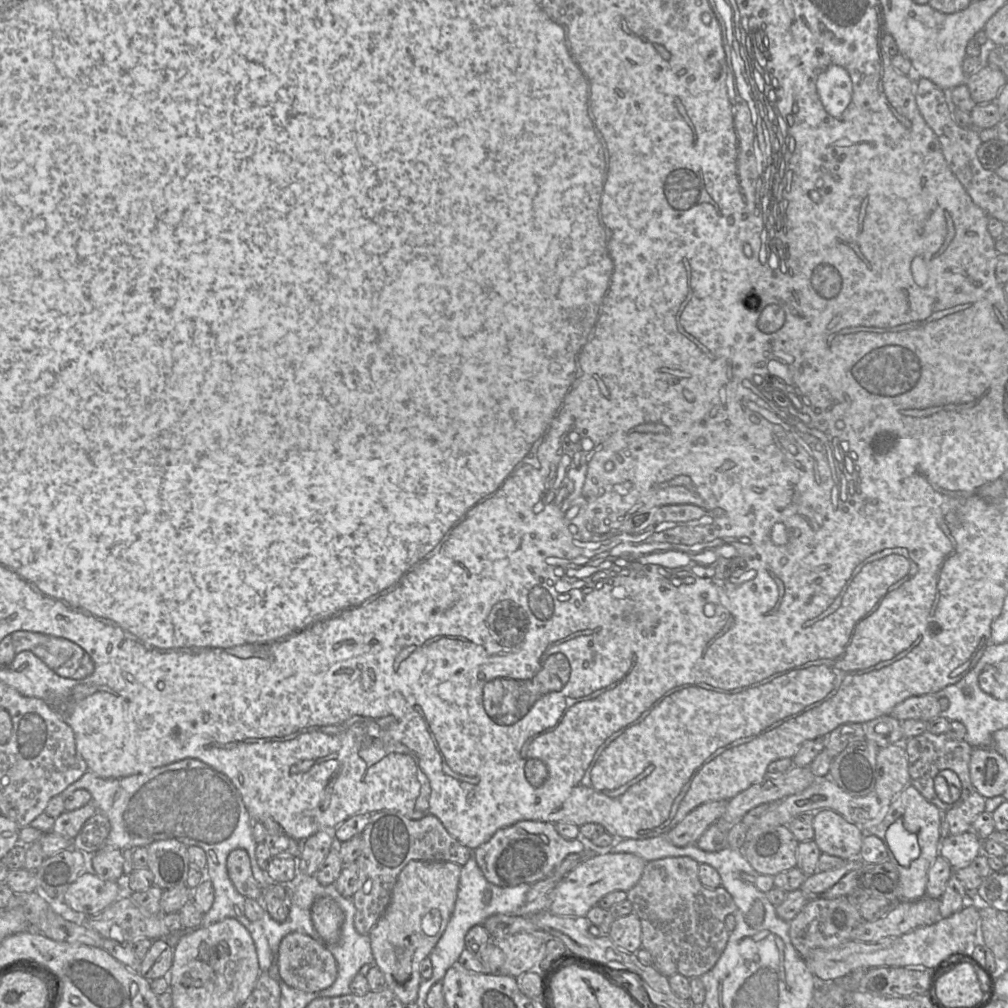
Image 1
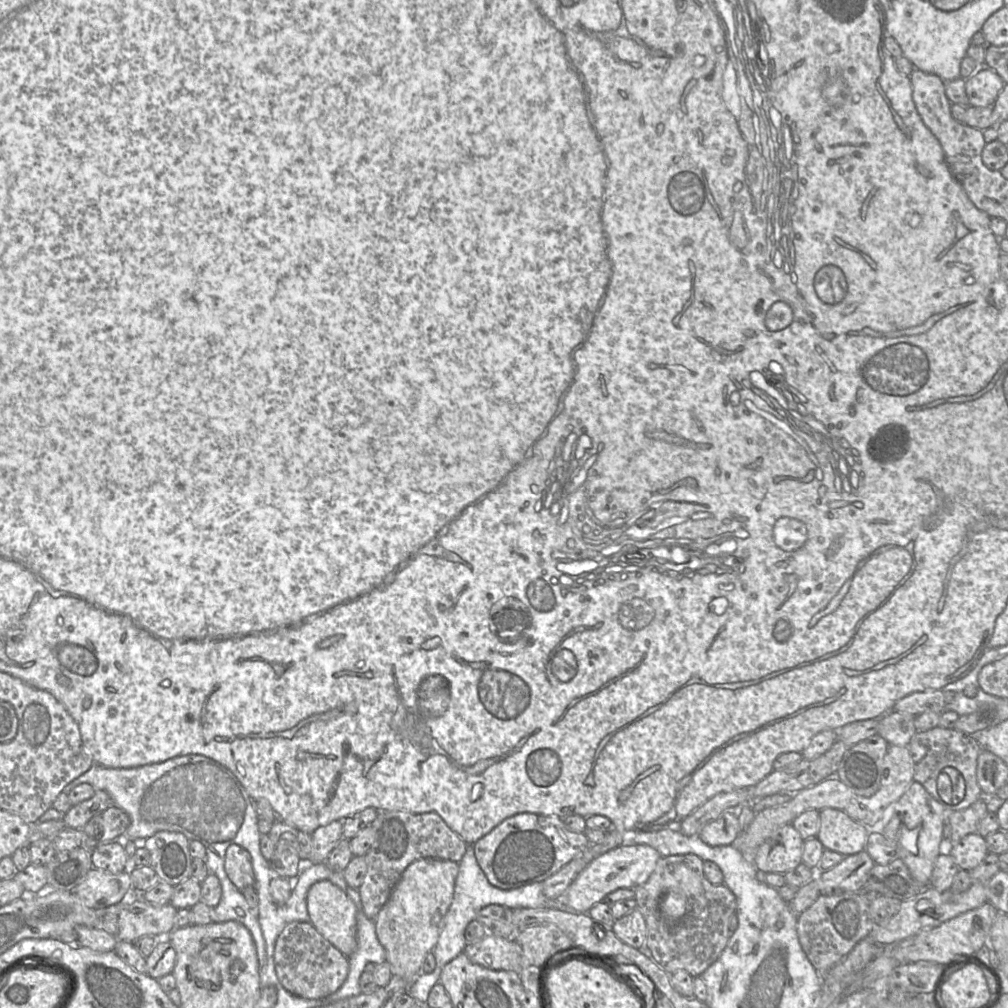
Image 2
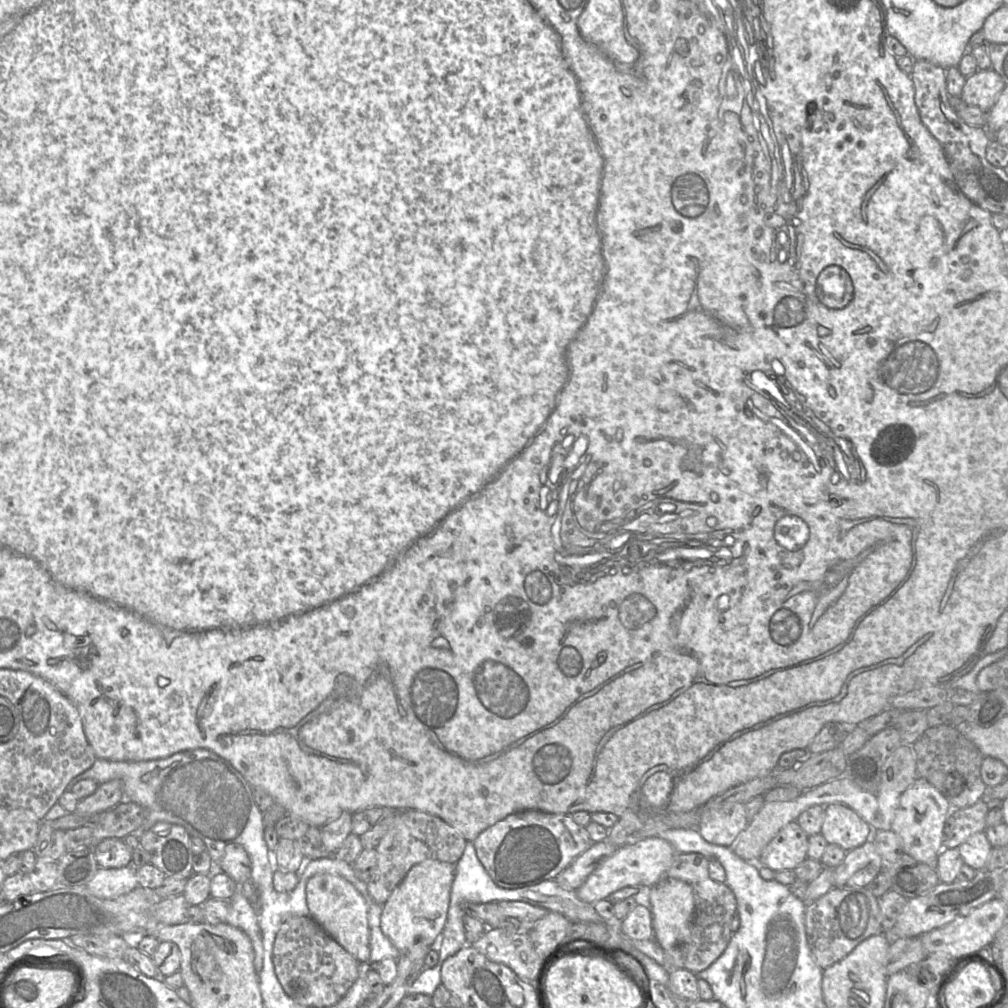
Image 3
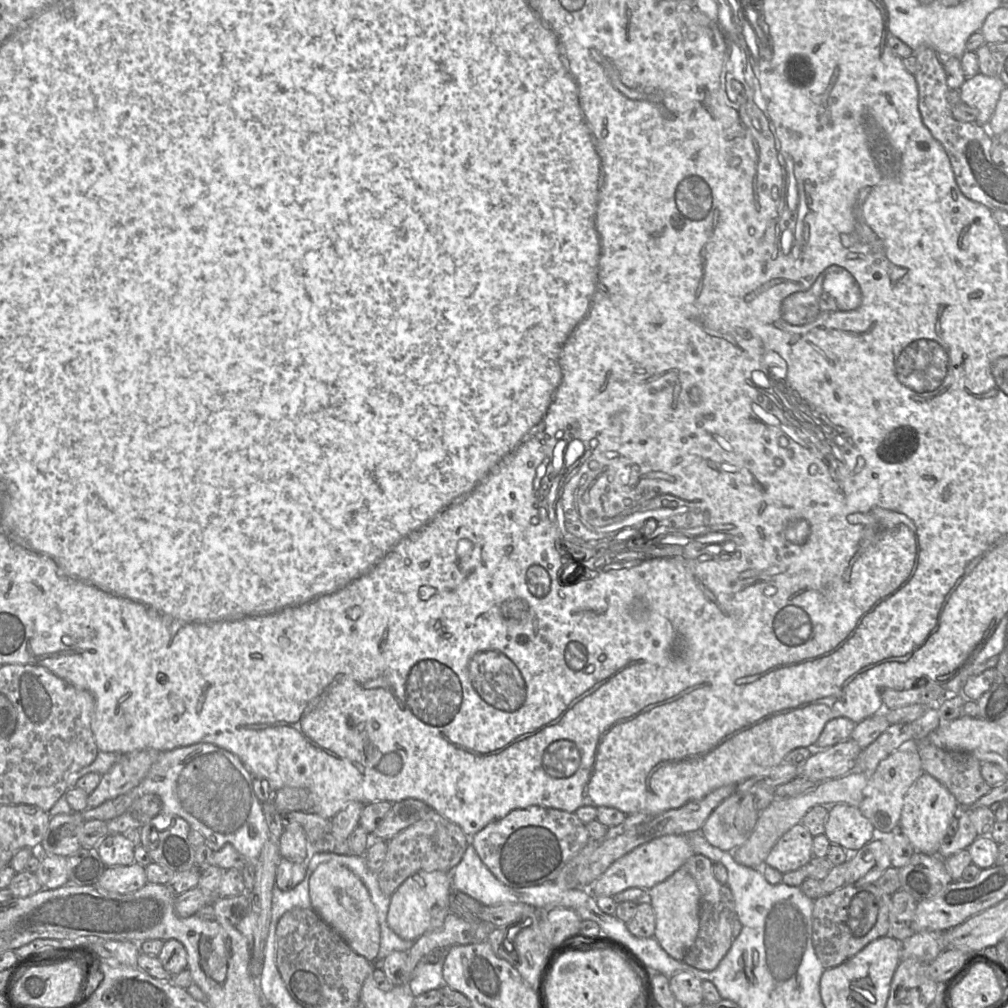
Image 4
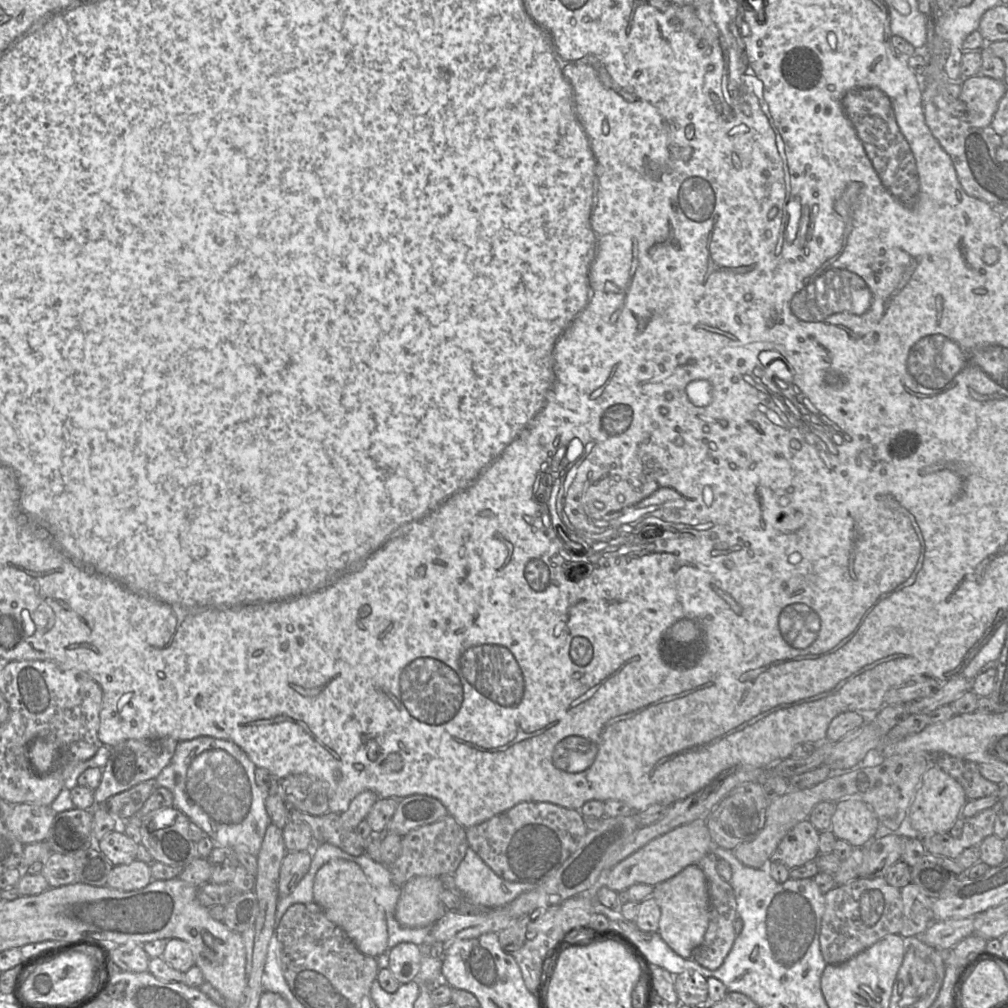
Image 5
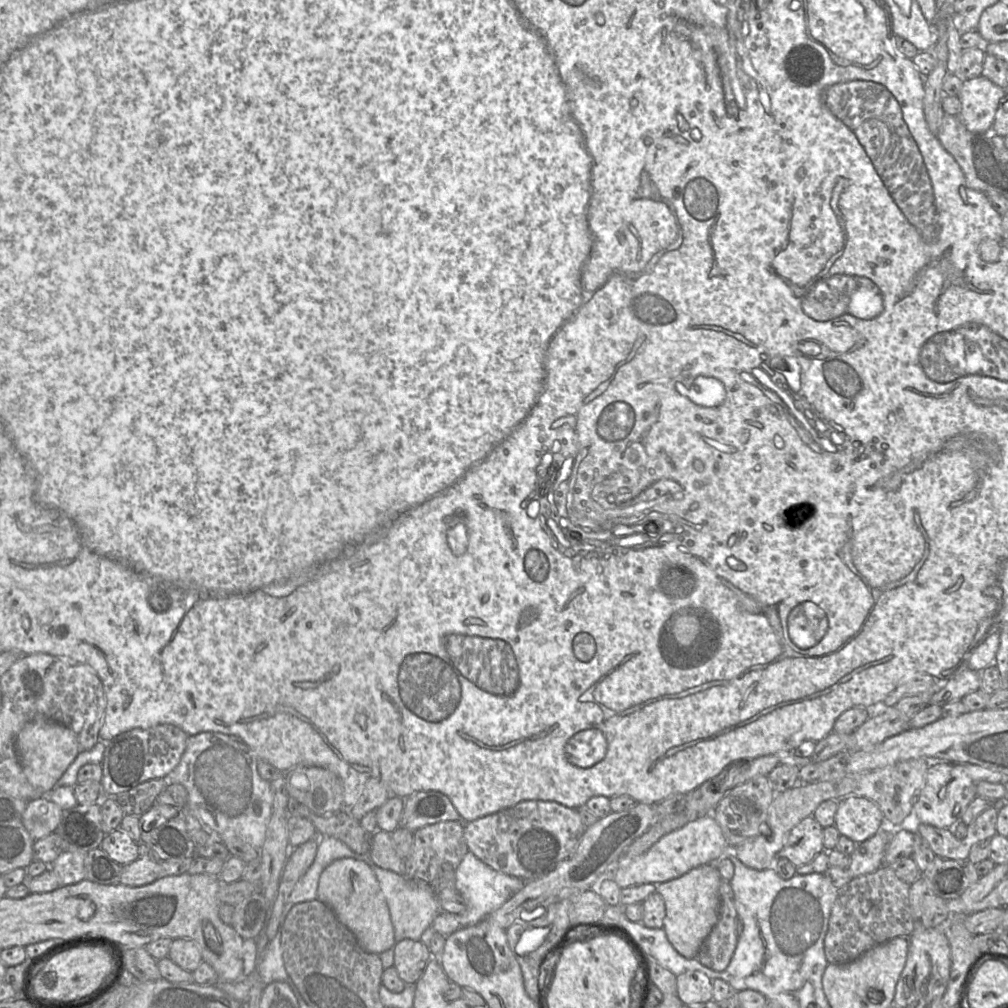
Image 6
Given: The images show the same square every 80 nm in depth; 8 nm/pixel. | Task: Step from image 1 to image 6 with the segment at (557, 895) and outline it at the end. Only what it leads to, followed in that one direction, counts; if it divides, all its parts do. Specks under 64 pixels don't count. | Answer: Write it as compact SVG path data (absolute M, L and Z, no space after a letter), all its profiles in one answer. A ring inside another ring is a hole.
M712 814L698 817L655 842L646 852L619 864L605 878L612 878L620 888L636 884L660 884L676 879L705 864L715 864L729 851L723 833Z

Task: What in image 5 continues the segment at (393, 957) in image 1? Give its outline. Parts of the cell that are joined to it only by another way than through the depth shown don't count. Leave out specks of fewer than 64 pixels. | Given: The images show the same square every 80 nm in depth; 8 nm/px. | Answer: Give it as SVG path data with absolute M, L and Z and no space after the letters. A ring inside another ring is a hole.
M438 877L411 878L401 888L395 919L406 928L432 926L447 911L441 899L443 890Z

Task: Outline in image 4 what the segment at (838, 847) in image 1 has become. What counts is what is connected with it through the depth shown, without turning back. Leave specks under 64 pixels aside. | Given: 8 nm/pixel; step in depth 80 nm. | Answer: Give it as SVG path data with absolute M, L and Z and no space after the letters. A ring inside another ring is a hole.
M837 803L829 807L824 834L832 844L854 853L873 839L874 829L871 821L858 808Z

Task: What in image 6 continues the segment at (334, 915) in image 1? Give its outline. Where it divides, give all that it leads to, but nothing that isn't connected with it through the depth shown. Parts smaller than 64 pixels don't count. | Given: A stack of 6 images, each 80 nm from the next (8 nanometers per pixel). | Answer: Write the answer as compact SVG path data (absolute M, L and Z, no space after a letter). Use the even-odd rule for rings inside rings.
M341 858L329 864L320 875L317 900L332 909L337 919L354 934L364 951L379 955L396 944L386 899L373 870L364 861Z

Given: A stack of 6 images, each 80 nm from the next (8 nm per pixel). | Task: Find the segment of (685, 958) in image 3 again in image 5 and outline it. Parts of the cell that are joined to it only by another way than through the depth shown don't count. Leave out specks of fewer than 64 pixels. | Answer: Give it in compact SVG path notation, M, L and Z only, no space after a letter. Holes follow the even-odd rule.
M712 854L705 855L696 864L704 872L708 884L709 924L701 944L694 949L691 959L709 970L716 970L723 964L737 936L734 931L734 920L737 917L734 890L729 882L721 878L716 864L717 858Z

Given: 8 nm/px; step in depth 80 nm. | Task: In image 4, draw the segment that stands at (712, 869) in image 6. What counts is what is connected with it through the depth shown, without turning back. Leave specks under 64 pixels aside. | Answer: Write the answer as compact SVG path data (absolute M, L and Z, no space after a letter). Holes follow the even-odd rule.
M680 867L670 877L654 885L646 893L656 917L654 938L674 959L682 961L694 944L699 931L700 891L694 878L684 867Z

